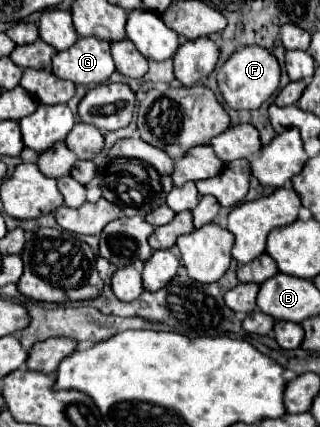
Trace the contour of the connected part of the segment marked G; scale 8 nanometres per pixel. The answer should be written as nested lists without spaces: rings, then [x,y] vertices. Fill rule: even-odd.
[[[95,36],[79,38],[69,50],[57,52],[51,68],[55,76],[73,84],[103,84],[115,72],[109,42]]]

